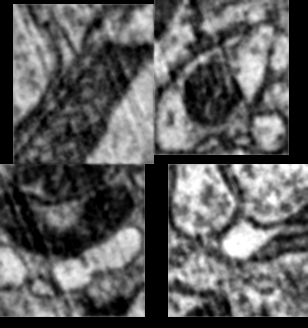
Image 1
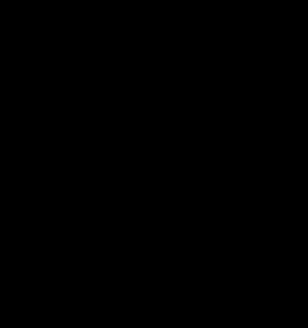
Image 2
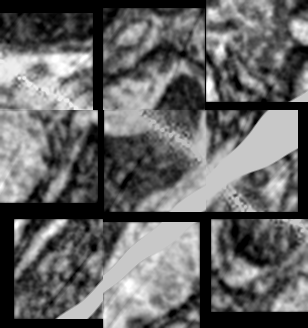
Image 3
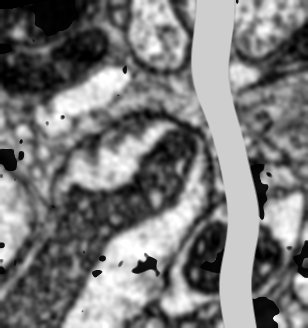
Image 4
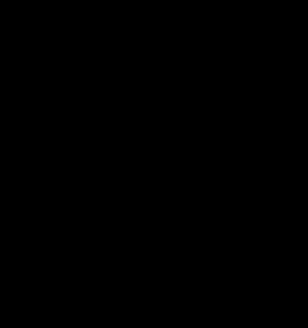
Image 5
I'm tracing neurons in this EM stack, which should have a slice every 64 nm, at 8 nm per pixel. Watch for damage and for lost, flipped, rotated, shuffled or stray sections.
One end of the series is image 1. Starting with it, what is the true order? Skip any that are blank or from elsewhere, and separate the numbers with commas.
1, 4, 3

